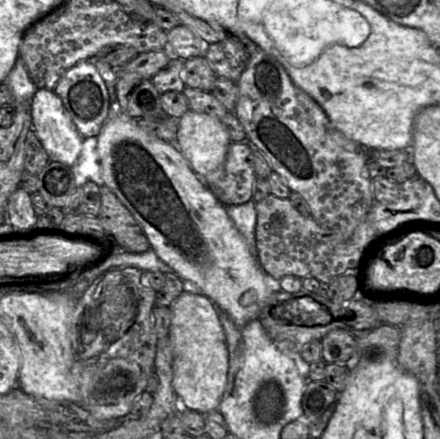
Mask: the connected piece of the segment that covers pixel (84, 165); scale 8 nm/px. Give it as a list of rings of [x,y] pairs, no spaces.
[[[97,137],[83,139],[80,156],[71,169],[76,181],[76,187],[83,186],[89,181],[96,183],[99,187],[104,185],[98,163]]]

